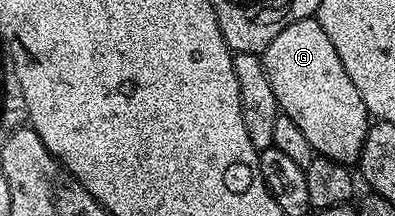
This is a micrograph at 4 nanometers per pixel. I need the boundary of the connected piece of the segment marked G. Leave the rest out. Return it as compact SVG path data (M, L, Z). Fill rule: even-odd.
M313 16L282 28L282 32L278 32L274 40L270 40L262 57L270 88L274 88L276 103L280 106L280 113L298 124L298 129L306 135L306 140L310 140L313 151L319 157L335 162L359 163L363 142L370 127L370 115L366 104L362 104L362 96L358 96L358 88L354 88L354 80L346 76L346 68L342 68L342 60L338 60L338 51L334 44L330 44L330 36L326 36L320 21Z

